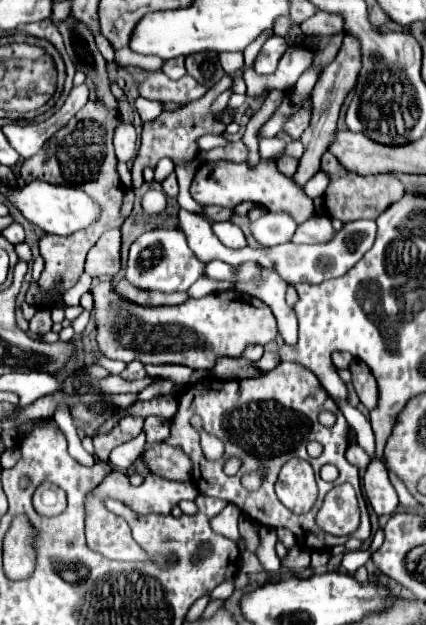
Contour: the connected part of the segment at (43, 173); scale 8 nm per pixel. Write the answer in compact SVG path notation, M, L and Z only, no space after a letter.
M90 100L62 130L58 130L46 144L40 154L22 162L22 178L24 182L44 180L54 184L70 184L84 190L94 202L102 206L102 224L122 226L120 206L124 186L116 172L116 156L112 146L112 134L120 124L118 112L106 110L100 102Z

